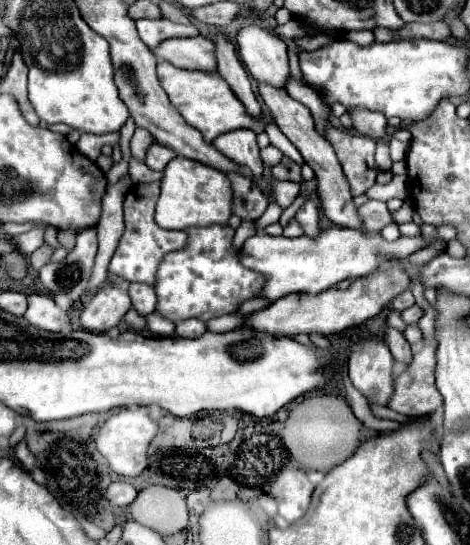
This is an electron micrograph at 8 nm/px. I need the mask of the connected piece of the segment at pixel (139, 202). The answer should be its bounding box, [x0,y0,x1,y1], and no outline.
[108,181,188,287]

